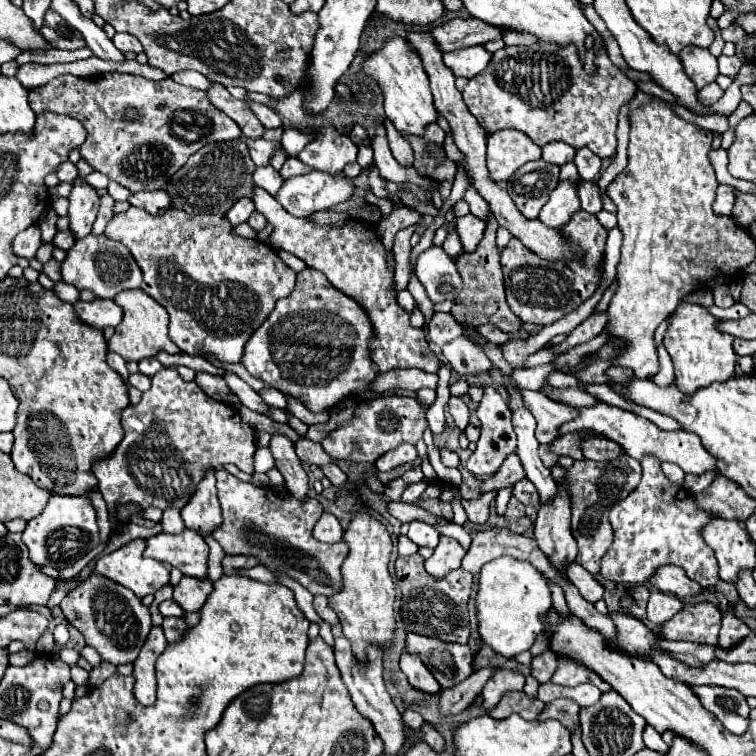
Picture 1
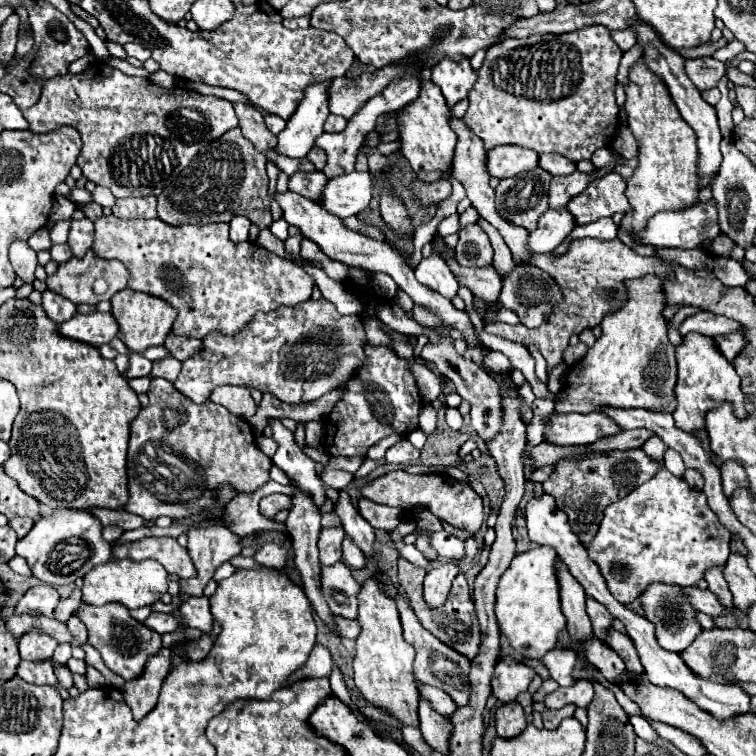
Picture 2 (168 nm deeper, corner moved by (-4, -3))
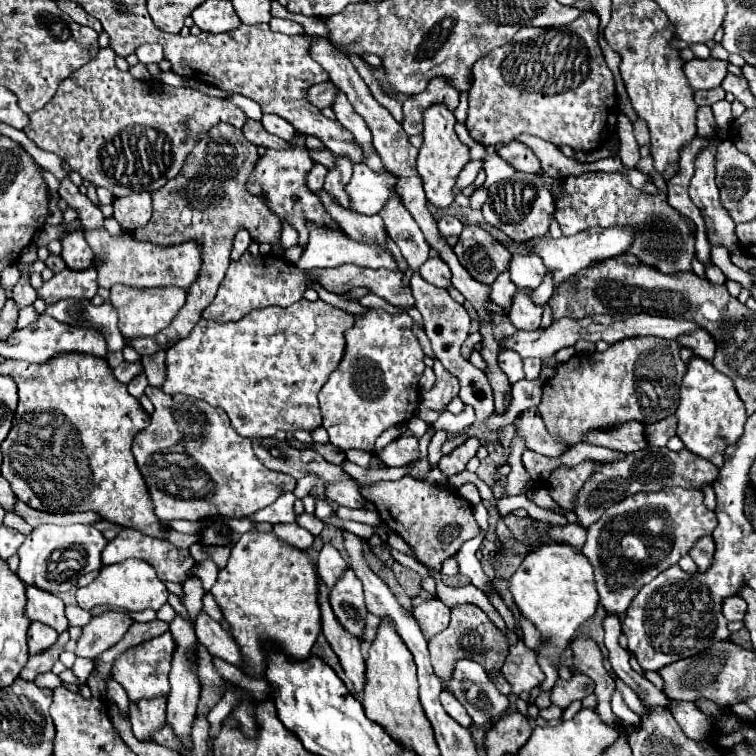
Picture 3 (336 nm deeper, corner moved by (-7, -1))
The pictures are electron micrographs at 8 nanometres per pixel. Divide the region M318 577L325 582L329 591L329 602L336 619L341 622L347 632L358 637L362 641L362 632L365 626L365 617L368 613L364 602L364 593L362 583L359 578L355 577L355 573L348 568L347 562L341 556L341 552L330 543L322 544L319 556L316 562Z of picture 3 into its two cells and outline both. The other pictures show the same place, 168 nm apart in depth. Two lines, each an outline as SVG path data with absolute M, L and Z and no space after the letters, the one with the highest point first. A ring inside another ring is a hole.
M330 543L322 544L319 556L316 562L318 577L325 582L330 592L337 579L348 568L347 562L341 556L341 552Z
M346 568L332 586L329 602L336 619L341 622L345 630L362 641L368 611L364 602L362 583L351 569Z

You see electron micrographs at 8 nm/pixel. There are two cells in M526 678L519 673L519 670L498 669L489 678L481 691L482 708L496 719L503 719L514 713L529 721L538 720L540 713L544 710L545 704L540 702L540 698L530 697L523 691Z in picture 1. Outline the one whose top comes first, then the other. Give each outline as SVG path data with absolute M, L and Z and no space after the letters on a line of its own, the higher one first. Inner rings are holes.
M496 670L481 691L482 708L487 713L492 711L504 693L523 691L525 681L525 676L521 675L519 670Z
M524 691L507 692L501 697L500 702L492 711L488 712L491 717L503 719L514 713L529 721L538 720L545 704L540 698L530 697Z

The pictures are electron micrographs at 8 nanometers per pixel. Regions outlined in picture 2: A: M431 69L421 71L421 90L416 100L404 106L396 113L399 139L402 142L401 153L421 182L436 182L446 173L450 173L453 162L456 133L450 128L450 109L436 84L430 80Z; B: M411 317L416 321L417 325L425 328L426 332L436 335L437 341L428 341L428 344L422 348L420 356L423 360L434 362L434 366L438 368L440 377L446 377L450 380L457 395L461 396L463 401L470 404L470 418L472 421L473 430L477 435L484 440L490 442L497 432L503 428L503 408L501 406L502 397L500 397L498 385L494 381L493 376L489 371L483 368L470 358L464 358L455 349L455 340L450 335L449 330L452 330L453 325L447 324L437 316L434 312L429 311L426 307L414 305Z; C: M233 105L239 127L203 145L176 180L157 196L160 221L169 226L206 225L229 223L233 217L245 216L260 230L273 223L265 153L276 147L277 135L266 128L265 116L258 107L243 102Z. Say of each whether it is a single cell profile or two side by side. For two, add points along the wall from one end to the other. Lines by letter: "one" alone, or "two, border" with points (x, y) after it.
A: one
B: one
C: two, border (239, 126), (241, 133), (252, 145), (264, 153)

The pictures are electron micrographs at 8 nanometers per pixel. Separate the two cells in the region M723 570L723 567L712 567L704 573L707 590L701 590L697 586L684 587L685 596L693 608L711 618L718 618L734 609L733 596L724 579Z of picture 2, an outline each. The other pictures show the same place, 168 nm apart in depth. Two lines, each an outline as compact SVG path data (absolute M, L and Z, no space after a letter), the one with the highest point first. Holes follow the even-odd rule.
M712 567L704 573L704 580L708 583L708 589L719 597L720 603L728 609L733 611L734 603L733 596L728 588L728 584L723 576L723 567Z
M692 586L684 587L684 592L693 608L711 618L718 618L718 616L728 613L728 609L720 603L719 597L716 597L709 589L701 590L697 586Z

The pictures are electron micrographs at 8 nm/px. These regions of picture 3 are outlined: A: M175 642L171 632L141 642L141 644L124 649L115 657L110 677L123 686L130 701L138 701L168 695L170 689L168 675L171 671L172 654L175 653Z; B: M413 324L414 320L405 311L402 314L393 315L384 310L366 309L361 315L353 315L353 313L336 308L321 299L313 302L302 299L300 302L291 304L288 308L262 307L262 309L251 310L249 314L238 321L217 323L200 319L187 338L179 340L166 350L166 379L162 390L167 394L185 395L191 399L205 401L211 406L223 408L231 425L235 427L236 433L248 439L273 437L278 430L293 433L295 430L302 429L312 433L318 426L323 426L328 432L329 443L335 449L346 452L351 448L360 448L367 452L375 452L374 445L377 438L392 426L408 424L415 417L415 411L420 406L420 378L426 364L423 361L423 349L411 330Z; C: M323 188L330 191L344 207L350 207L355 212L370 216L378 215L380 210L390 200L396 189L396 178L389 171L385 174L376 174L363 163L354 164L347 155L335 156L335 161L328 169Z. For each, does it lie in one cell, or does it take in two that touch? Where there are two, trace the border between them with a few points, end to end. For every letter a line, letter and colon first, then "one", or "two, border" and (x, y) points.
A: one
B: two, border (355, 315), (354, 323), (345, 332), (346, 346), (342, 359), (317, 394), (322, 425)
C: two, border (354, 164), (352, 174), (343, 187), (350, 206)

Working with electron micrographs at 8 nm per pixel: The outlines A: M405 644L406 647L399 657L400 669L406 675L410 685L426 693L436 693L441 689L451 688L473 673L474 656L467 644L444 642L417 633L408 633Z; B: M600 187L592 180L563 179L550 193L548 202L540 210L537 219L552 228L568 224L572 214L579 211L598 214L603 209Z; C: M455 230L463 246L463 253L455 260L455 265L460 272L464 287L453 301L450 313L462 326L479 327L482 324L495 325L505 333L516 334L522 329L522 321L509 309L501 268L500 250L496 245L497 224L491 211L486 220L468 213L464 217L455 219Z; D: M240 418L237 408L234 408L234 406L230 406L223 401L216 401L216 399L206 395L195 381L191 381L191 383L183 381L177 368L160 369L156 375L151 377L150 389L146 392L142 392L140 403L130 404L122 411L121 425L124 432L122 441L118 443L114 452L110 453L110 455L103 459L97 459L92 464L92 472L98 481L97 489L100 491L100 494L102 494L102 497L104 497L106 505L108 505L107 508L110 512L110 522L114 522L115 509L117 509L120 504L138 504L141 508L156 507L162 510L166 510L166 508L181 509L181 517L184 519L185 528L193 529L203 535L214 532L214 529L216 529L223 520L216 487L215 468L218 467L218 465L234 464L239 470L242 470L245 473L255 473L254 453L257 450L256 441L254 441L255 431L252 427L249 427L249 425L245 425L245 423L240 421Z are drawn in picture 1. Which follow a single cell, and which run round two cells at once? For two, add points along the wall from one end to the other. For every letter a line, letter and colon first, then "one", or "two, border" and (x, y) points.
A: two, border (406, 646), (411, 653), (414, 652), (420, 658), (442, 688)
B: two, border (580, 179), (576, 185), (576, 195), (581, 207)
C: two, border (485, 220), (485, 228), (477, 245), (471, 251), (463, 252)
D: two, border (214, 468), (209, 467), (202, 474), (195, 490), (181, 510)

